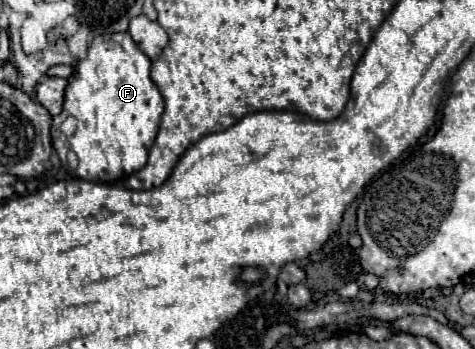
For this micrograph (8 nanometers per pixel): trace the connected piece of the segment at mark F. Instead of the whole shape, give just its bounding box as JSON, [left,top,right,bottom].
[52,32,164,184]

